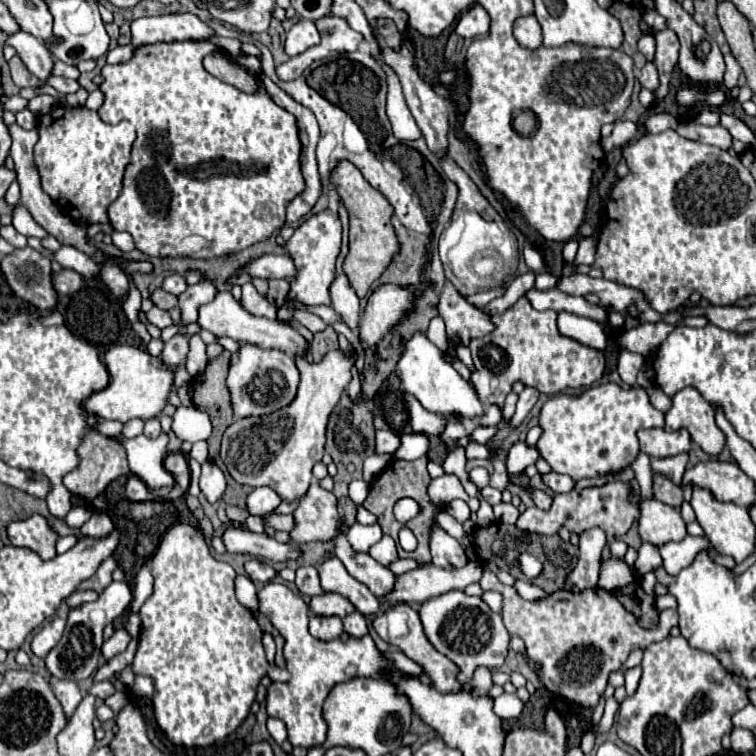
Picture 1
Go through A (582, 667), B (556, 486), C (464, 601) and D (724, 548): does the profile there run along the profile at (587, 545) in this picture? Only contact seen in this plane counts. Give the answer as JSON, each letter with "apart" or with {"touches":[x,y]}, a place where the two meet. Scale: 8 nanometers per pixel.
{"A":{"touches":[588,588]},"B":"apart","C":"apart","D":"apart"}

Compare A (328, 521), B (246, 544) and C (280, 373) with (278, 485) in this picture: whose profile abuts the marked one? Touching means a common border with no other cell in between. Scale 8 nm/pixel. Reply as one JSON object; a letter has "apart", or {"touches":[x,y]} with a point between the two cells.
{"A":{"touches":[307,490]},"B":"apart","C":{"touches":[281,406]}}

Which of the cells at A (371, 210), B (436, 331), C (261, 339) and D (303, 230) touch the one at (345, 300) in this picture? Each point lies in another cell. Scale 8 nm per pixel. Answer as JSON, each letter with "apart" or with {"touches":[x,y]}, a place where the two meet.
{"A":{"touches":[351,285]},"B":"apart","C":"apart","D":{"touches":[330,291]}}

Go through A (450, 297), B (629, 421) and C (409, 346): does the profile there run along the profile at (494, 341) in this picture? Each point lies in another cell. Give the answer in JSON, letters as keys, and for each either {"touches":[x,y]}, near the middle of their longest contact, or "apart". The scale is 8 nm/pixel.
{"A":{"touches":[485,334]},"B":{"touches":[591,385]},"C":{"touches":[476,394]}}

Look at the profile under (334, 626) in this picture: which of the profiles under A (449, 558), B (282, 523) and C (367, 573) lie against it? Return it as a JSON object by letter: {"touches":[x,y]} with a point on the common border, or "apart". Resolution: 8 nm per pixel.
{"A":"apart","B":"apart","C":"apart"}

